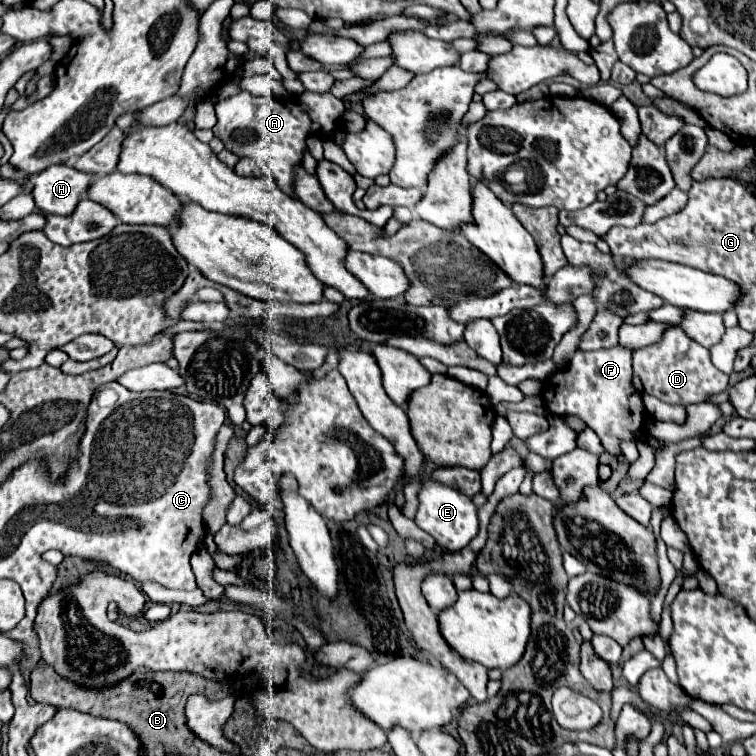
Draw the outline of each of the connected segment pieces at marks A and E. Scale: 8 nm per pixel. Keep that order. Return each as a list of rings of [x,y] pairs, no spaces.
[[[239,92],[235,96],[223,98],[215,102],[217,124],[213,126],[213,134],[225,144],[225,148],[237,156],[249,156],[257,160],[257,166],[263,174],[275,176],[279,186],[293,196],[293,168],[301,164],[305,138],[311,132],[329,134],[337,128],[339,118],[345,114],[343,100],[333,94],[313,94],[303,92],[301,96],[271,100],[251,96],[249,92]]]
[[[427,478],[427,480],[423,480],[417,500],[419,500],[419,506],[417,506],[417,514],[415,514],[415,524],[421,530],[425,530],[427,534],[431,534],[443,550],[459,552],[477,536],[479,516],[477,516],[477,506],[473,504],[473,500],[469,496],[465,496],[459,490],[455,490],[447,484],[441,484],[433,478]]]

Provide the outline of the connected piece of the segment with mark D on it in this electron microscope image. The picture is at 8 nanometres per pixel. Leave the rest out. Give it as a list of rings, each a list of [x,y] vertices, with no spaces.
[[[669,328],[659,342],[637,348],[633,352],[633,372],[641,380],[647,394],[667,404],[681,406],[697,404],[709,394],[721,394],[729,384],[729,376],[713,366],[709,350],[689,340],[681,328]]]

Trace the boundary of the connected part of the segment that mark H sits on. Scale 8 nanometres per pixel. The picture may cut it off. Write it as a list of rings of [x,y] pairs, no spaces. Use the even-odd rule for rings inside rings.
[[[59,164],[33,176],[33,198],[39,210],[57,216],[69,216],[87,196],[95,174],[79,172],[73,166]]]

